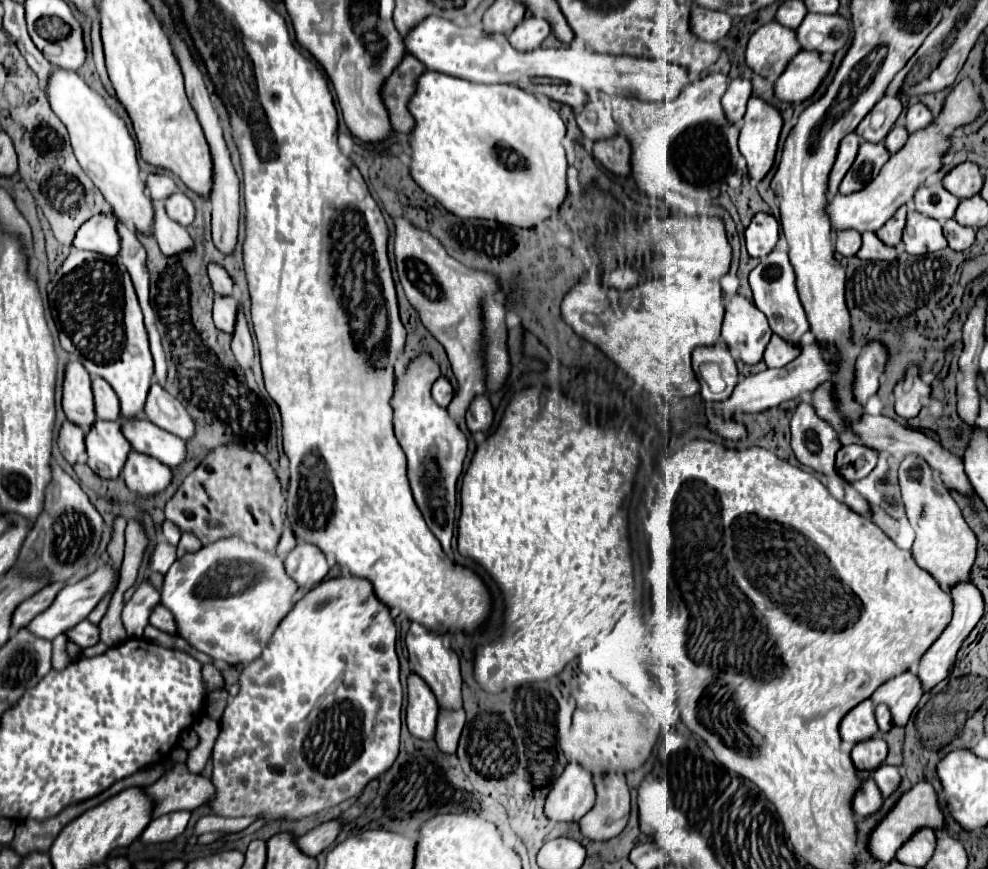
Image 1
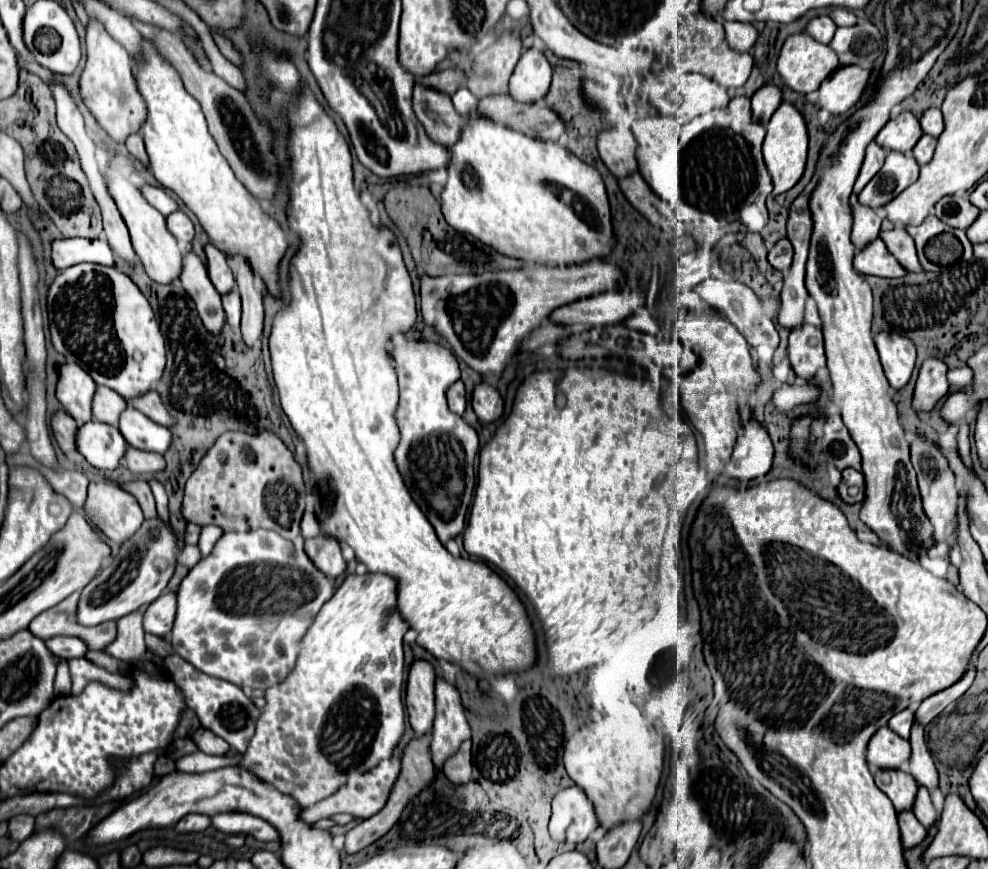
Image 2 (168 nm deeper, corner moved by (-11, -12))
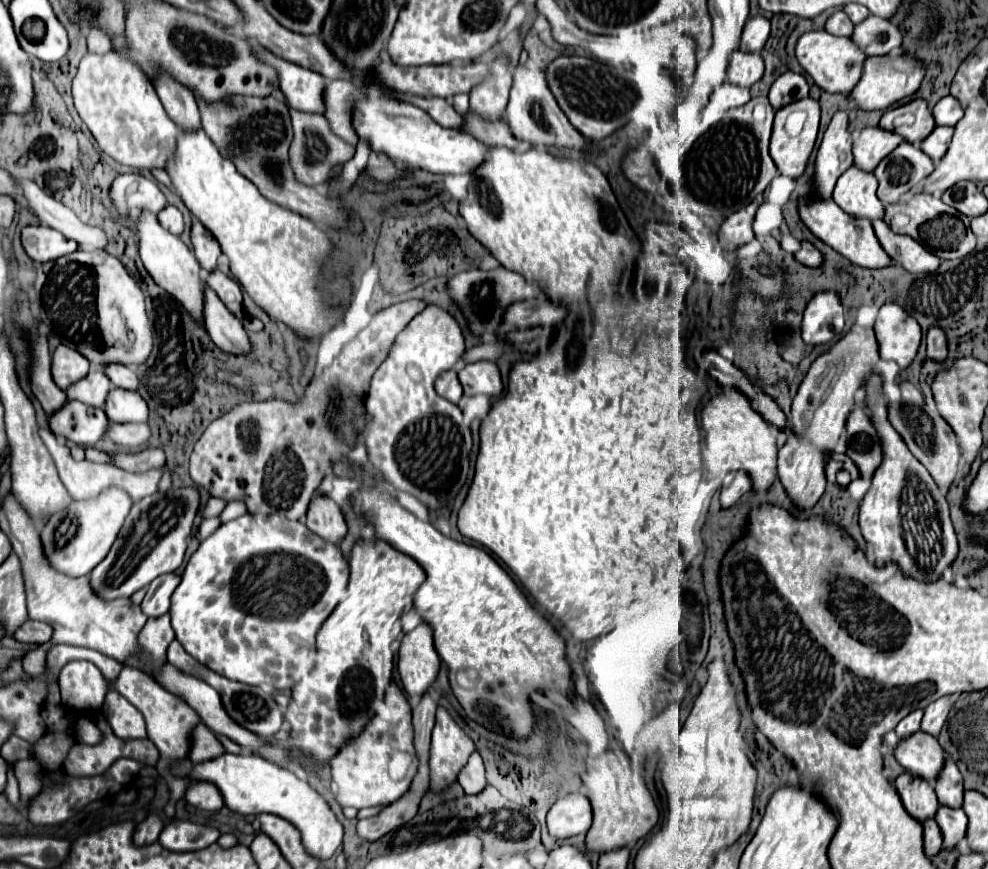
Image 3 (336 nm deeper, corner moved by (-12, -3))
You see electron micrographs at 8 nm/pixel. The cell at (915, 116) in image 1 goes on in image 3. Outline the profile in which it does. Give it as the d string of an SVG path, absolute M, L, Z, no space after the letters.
M942 97L934 107L932 107L932 115L936 125L956 125L958 119L964 115L960 103L956 103L954 97Z

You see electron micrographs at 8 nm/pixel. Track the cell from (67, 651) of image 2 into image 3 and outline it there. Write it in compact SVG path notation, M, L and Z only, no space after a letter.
M28 621L24 627L20 627L20 631L16 631L16 639L18 641L26 641L26 643L48 643L52 639L52 627L48 623L40 623L40 621Z

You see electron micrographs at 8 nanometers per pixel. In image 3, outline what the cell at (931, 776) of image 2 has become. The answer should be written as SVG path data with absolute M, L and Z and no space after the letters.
M944 759L944 767L934 777L934 791L940 803L948 807L962 807L962 775L952 759Z

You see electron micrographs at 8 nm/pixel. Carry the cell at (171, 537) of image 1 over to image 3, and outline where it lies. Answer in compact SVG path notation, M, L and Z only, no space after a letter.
M210 499L208 503L206 503L206 507L202 509L202 517L204 519L208 519L208 517L216 517L216 515L220 515L220 511L224 509L224 501L220 501L220 499Z

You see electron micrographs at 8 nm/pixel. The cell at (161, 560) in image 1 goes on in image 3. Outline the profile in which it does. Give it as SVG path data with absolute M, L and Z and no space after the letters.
M212 517L212 519L204 519L202 521L202 525L200 525L200 529L198 529L198 533L196 533L196 537L198 537L198 541L204 541L208 535L212 535L216 529L220 527L220 521L218 521L218 517Z

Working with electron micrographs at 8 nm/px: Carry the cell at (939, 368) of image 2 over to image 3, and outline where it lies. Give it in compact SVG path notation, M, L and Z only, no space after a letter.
M930 327L928 331L928 357L936 363L942 363L946 359L948 347L946 347L946 337L944 331L940 331L938 327Z

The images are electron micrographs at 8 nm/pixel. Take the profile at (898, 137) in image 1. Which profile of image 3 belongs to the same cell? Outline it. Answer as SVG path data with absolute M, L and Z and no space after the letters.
M936 127L922 143L920 143L920 149L934 161L938 163L944 155L944 151L948 149L948 143L952 139L952 131L954 127Z

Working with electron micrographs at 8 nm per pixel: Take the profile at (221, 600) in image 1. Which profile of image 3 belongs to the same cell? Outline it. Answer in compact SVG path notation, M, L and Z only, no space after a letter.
M242 515L234 521L228 521L228 523L220 525L218 531L212 533L208 539L204 539L200 543L200 547L196 549L196 553L190 557L190 561L188 561L184 573L182 573L182 581L172 595L172 607L170 607L172 629L176 633L178 643L198 663L208 665L212 671L216 671L216 673L232 679L232 681L242 681L246 685L268 683L278 691L288 691L290 685L294 683L294 671L300 665L300 661L316 651L314 635L320 629L320 623L324 623L324 619L332 613L332 607L336 607L336 603L340 599L340 593L346 589L346 581L348 581L348 561L344 559L344 555L338 551L336 545L324 543L318 535L312 535L306 529L306 525L302 525L298 521L288 521L280 515Z

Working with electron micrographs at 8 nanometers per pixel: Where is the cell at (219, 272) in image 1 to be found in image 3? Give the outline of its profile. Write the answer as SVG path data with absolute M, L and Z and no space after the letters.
M196 221L196 223L192 225L190 237L192 237L194 253L196 253L196 259L198 259L200 267L206 269L208 273L212 273L214 269L218 269L222 249L220 249L218 241L212 237L212 233L210 233L202 223Z

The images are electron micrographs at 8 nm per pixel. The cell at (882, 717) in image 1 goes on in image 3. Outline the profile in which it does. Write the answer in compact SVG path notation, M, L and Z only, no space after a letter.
M920 709L908 713L908 715L896 725L896 733L898 733L898 737L904 737L904 735L912 735L912 733L916 733L916 731L920 729L920 719L922 719L922 711L920 711Z

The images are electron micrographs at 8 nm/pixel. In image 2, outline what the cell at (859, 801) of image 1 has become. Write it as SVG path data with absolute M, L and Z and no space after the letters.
M901 812L899 818L901 818L899 824L901 824L901 836L905 842L905 848L915 848L915 846L923 844L927 838L927 828L923 828L923 824L919 824L919 820L915 820L915 814Z

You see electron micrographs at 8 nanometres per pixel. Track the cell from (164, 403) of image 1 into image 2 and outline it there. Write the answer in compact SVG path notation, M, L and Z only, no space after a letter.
M155 390L145 392L143 396L139 396L139 400L129 400L127 404L133 406L133 408L137 408L139 412L143 412L145 416L149 416L151 420L155 420L155 422L161 424L161 426L171 426L171 424L175 424L173 418L171 418L171 414L167 412L165 404L161 402L161 398L159 398L159 394L157 394Z

